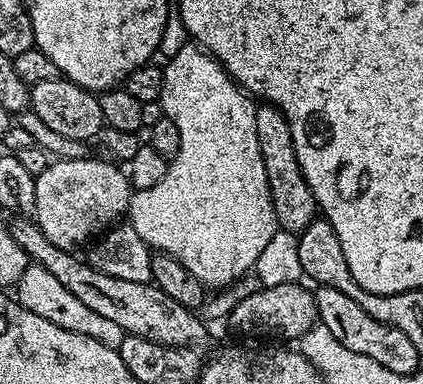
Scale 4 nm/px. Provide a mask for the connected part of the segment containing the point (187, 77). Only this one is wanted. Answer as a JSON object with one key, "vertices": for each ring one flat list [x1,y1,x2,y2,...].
{"vertices":[[196,43,185,44,174,57,164,61,163,69,161,109,165,112,165,119,175,122,175,126,179,126,179,154,171,157,167,174,163,174,163,182,151,186,151,190,136,190,132,193,131,216,137,219,135,227,139,238,143,238,143,242,149,245,150,249,177,259,204,286,208,286,210,289,212,289,211,287,225,288,228,284,235,283,244,272,249,274,254,271,254,264,259,258,259,254,266,249,267,242,270,242,272,236,278,231,275,210,271,202,271,190,267,182,267,170,263,170,263,154,259,150,259,134,255,134,257,104,254,97,231,79,229,71,211,53,206,52]]}

